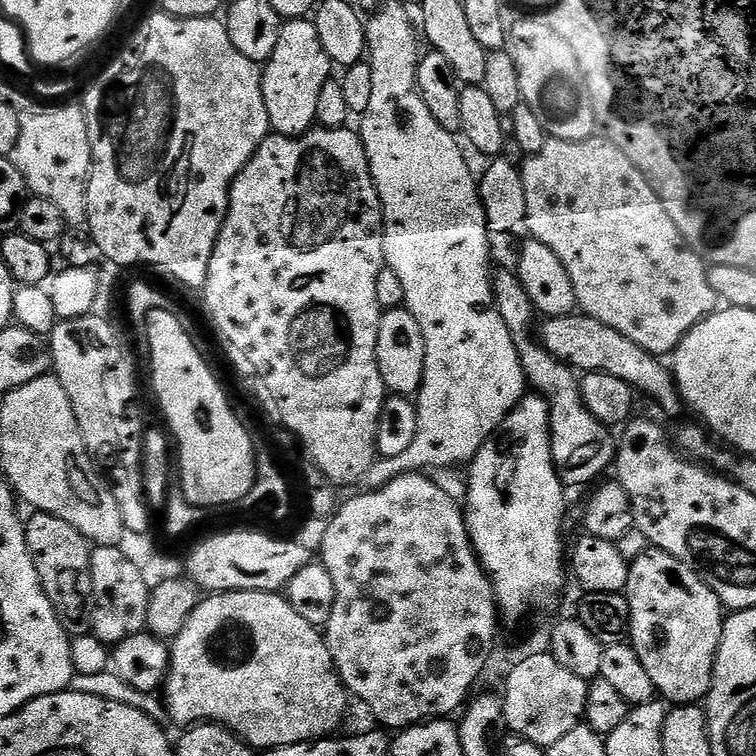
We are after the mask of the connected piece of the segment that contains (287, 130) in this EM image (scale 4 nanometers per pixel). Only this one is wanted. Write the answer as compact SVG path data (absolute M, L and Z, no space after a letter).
M311 19L290 20L280 25L278 46L263 65L264 101L273 133L282 136L303 136L316 124L318 97L322 86L333 75L332 59L322 50L318 30Z

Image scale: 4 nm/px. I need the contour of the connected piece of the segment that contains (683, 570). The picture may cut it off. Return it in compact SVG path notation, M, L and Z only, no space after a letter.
M651 546L629 563L626 595L630 602L630 643L638 658L642 658L642 666L646 666L646 674L650 674L657 693L665 701L673 700L671 703L676 706L699 705L712 688L712 671L726 619L724 605L690 566Z

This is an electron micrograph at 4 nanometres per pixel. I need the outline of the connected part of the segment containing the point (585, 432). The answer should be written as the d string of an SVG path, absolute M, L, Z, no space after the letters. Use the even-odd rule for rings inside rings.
M497 271L492 289L496 295L498 314L502 314L502 322L506 322L506 330L514 338L514 346L518 350L518 358L522 362L527 383L532 384L537 393L548 401L550 414L550 430L552 431L552 462L556 472L565 485L588 484L599 481L604 471L609 471L614 460L614 436L609 429L590 410L586 410L584 395L580 389L581 377L568 364L550 355L543 344L534 335L534 325L538 320L538 313L532 305L530 294L522 286L515 271ZM532 323L533 328L532 328ZM591 480L596 480L592 481Z

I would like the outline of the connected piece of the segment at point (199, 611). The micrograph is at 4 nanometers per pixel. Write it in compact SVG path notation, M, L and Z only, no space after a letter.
M217 592L208 594L201 599L200 603L186 618L186 626L178 635L173 636L170 641L172 649L171 666L168 667L168 676L164 680L162 689L162 700L166 705L167 717L176 724L183 726L195 726L205 722L223 724L232 732L235 732L245 744L256 750L267 750L280 747L290 747L295 744L310 743L323 740L339 733L340 723L348 712L348 700L350 693L340 681L340 675L336 672L334 662L330 658L328 643L325 642L321 629L315 628L280 592Z

